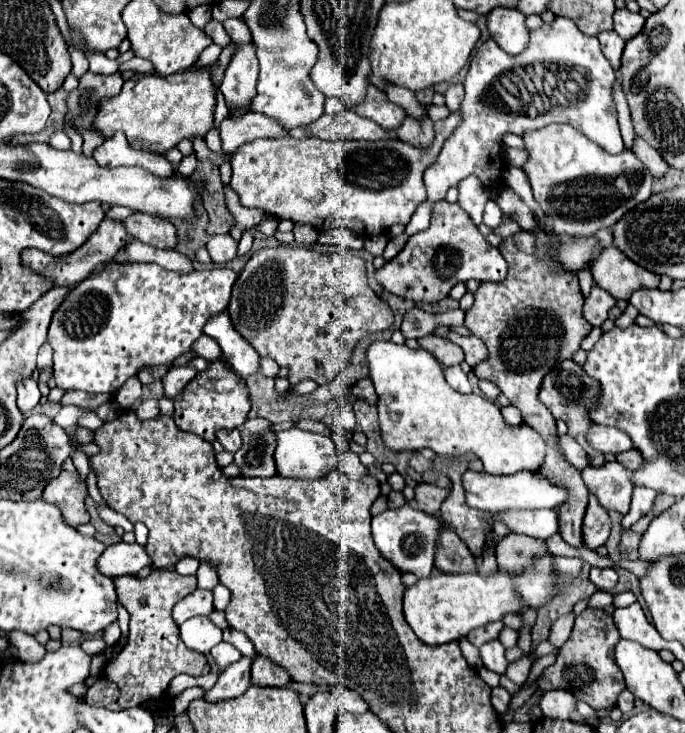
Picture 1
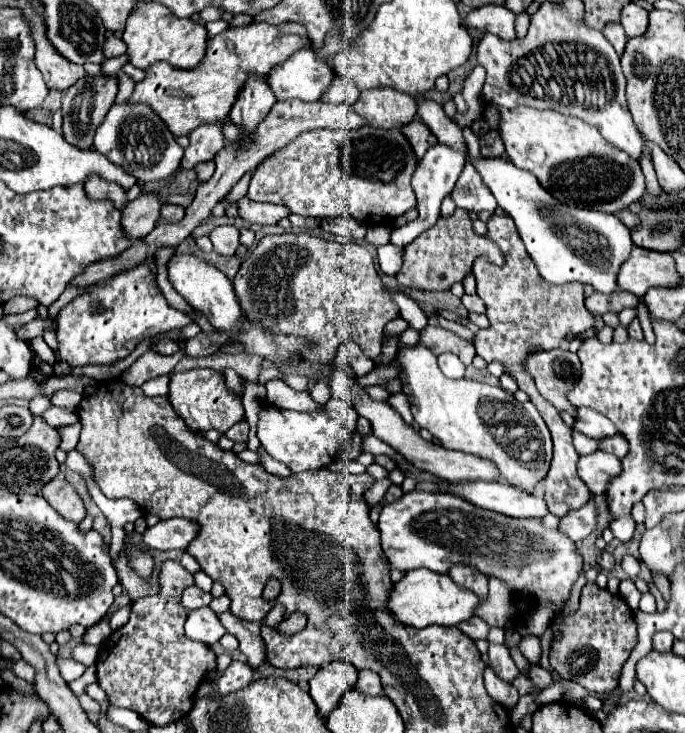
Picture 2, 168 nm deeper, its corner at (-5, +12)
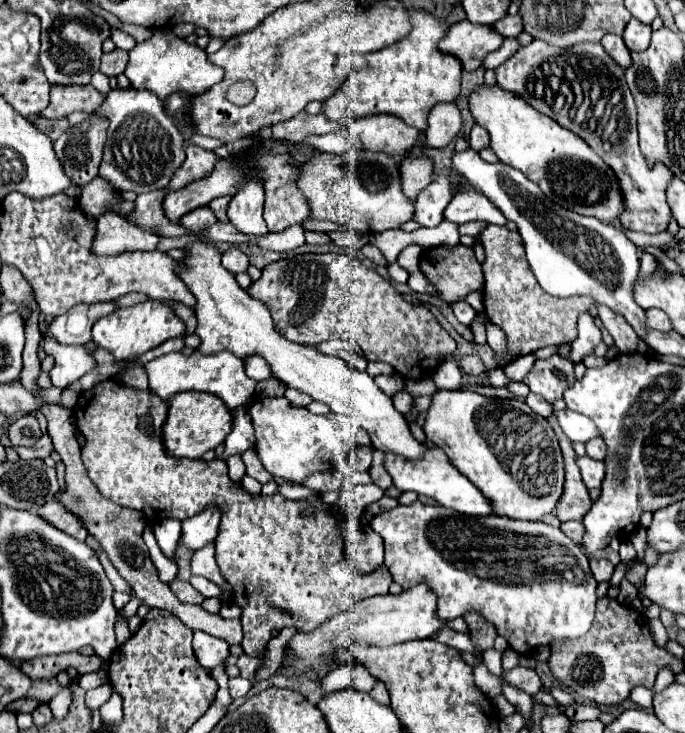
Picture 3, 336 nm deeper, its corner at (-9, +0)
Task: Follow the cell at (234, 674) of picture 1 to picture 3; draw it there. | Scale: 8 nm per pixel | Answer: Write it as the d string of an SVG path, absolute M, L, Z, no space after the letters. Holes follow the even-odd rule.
M242 676L230 678L230 696L232 696L232 698L246 696L246 692L248 692L250 688L252 688L252 684L250 684L246 678L242 678Z

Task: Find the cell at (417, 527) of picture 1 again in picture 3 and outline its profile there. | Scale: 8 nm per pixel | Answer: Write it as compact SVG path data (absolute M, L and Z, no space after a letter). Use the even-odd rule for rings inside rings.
M414 502L410 506L396 506L392 510L386 510L386 512L380 512L372 518L372 530L376 534L382 536L384 540L384 566L388 568L388 572L392 574L394 582L398 582L402 588L412 588L416 584L426 584L438 598L438 612L436 612L436 618L440 620L452 620L452 618L458 618L458 616L464 616L466 612L478 612L488 624L492 624L498 632L498 636L506 638L506 642L510 644L512 650L516 650L518 654L530 654L532 650L536 650L538 646L548 646L552 644L554 640L560 640L560 638L580 638L582 634L586 634L592 626L592 620L594 620L594 612L596 612L596 588L598 588L598 582L594 580L592 572L590 572L590 566L588 566L588 556L584 550L580 550L578 544L574 544L568 536L564 536L564 532L560 532L560 528L554 528L550 524L544 524L544 522L522 522L522 520L508 520L508 518L502 518L502 516L466 516L466 514L460 514L452 508L444 508L440 504L436 506L430 506L430 504L422 504L422 502Z

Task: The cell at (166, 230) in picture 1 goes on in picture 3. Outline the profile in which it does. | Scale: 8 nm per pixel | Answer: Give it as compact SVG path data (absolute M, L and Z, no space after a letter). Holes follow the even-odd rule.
M208 206L196 208L196 210L188 212L188 214L184 214L182 220L180 220L180 224L186 224L186 228L192 230L192 232L200 232L204 228L210 228L216 222L218 222L218 218L216 218L216 214Z

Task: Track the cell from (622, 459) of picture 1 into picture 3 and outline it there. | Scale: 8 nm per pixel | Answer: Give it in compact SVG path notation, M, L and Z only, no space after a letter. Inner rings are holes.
M600 436L588 440L584 446L586 446L586 454L588 454L590 458L594 458L594 460L604 460L604 456L606 456L606 444L604 444L604 440L602 440Z

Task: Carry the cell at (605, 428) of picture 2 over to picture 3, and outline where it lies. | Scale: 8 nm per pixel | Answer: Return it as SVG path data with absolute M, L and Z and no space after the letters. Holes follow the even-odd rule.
M562 410L562 412L554 412L558 426L562 428L562 432L574 440L574 442L588 442L590 438L598 436L596 426L592 424L592 420L588 420L582 414L576 414L572 410Z

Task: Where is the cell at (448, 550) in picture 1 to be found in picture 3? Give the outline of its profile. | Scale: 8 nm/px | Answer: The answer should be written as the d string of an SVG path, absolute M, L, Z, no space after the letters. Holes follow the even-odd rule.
M468 612L464 614L464 620L468 624L468 634L472 636L474 642L474 650L476 652L486 652L494 646L494 638L496 638L496 630L490 624L484 624L484 620L480 620L480 616L476 616L476 612Z

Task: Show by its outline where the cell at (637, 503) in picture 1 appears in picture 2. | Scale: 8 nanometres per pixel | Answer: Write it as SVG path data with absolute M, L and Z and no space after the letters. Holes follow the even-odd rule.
M626 514L626 516L622 516L622 518L616 518L612 524L610 524L610 530L612 530L612 534L618 538L618 540L622 540L622 542L628 542L630 538L632 538L632 534L634 534L634 520L632 520L632 516L630 514Z

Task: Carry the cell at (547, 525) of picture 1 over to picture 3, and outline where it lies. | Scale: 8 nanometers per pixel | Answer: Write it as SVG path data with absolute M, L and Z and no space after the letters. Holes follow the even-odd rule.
M436 446L428 448L428 452L424 452L418 460L408 460L408 458L404 458L400 454L386 452L384 454L384 468L392 476L394 486L400 492L412 490L416 494L430 496L438 504L442 504L446 508L454 508L454 510L458 510L462 514L468 514L468 516L486 516L486 514L492 514L492 506L488 504L488 500L484 498L484 494L466 476L462 476L452 466L452 462L444 454L444 450L440 450Z

